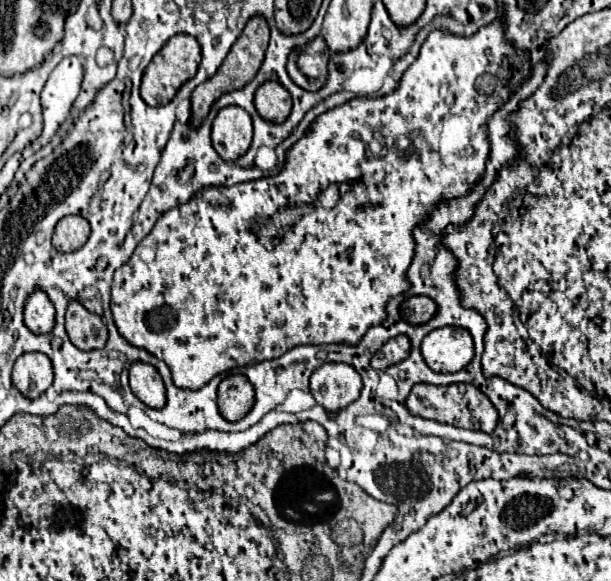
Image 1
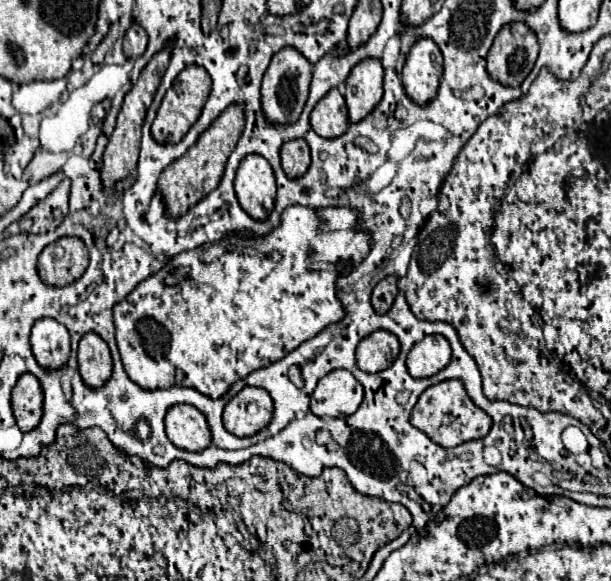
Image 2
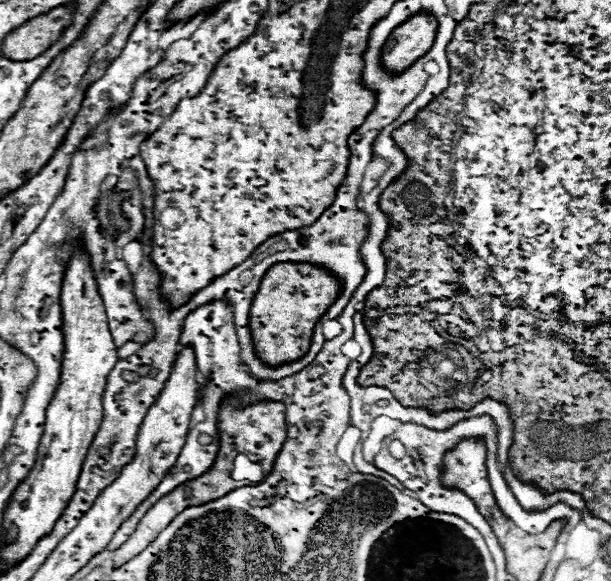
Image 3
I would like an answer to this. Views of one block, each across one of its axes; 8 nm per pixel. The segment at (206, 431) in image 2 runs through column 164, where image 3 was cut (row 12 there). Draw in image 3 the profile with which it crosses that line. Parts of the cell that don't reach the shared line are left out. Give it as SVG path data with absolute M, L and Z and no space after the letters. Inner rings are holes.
M418 12L408 18L404 24L396 26L384 44L382 62L392 72L404 72L414 60L424 56L436 38L438 20L432 14Z

